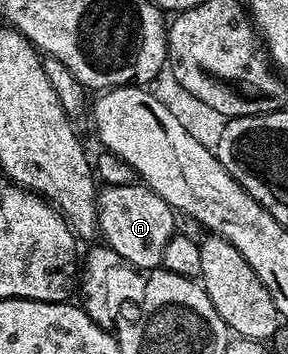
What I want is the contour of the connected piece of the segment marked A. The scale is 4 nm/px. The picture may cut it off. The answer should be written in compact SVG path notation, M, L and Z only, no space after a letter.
M134 181L120 186L104 185L98 191L95 210L99 214L98 233L101 238L103 234L102 241L117 256L140 272L150 272L162 267L165 244L169 244L171 235L177 230L177 214L170 204L157 196L157 192Z

